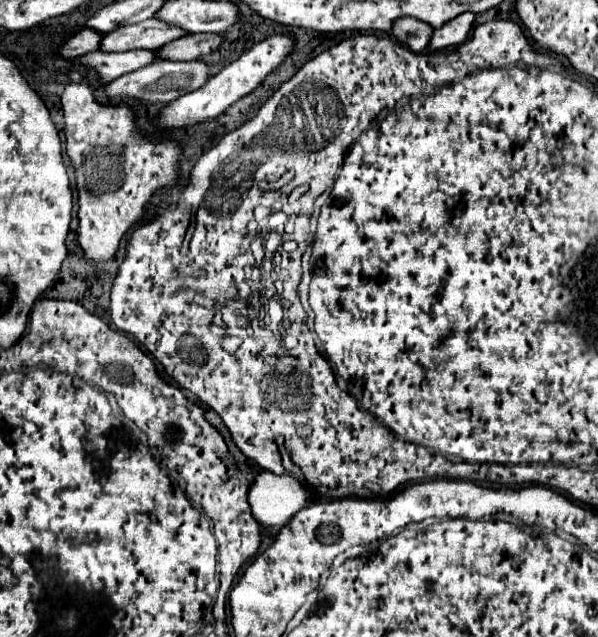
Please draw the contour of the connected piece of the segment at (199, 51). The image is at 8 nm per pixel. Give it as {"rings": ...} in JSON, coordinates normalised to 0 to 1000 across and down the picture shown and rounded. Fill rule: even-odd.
{"rings":[[[319,52],[319,55],[309,55],[309,61],[293,61],[273,71],[273,77],[266,77],[266,89],[283,96],[333,93],[366,77],[373,64],[376,58],[370,52]]]}

